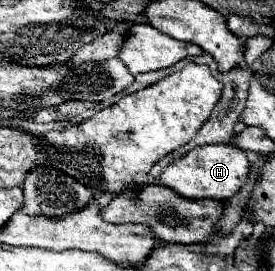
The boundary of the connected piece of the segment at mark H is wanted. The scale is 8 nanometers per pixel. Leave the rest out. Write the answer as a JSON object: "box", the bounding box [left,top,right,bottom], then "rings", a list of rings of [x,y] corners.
{"box":[160,145,252,199],"rings":[[[208,145],[192,149],[186,157],[168,165],[168,169],[162,173],[160,183],[188,199],[230,199],[246,185],[250,167],[252,163],[242,149],[234,145]]]}

